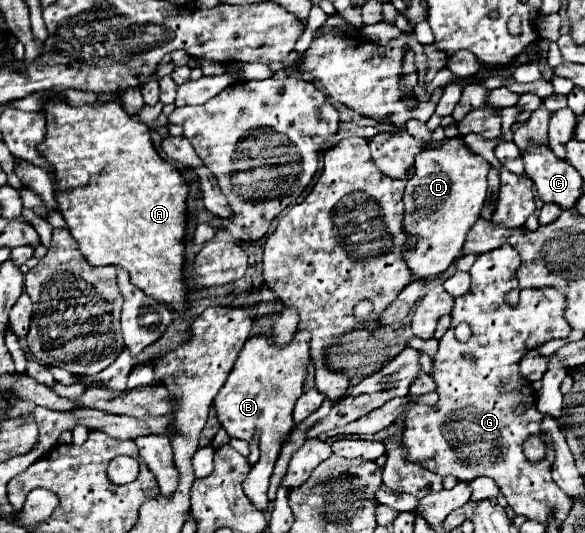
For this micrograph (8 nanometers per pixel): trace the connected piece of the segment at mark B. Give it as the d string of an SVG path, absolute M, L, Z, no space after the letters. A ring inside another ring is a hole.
M259 334L251 336L243 350L239 352L239 358L225 382L225 386L219 390L215 398L215 410L221 420L221 426L227 430L231 438L251 440L255 434L261 436L259 450L261 458L251 468L247 478L243 480L243 490L247 498L255 504L257 510L265 512L269 508L267 488L269 488L269 476L273 472L275 460L279 456L279 450L283 446L283 436L291 432L293 422L293 406L297 398L303 394L303 382L307 374L309 364L309 336L299 340L295 336L293 342L287 346L277 346L271 336Z

